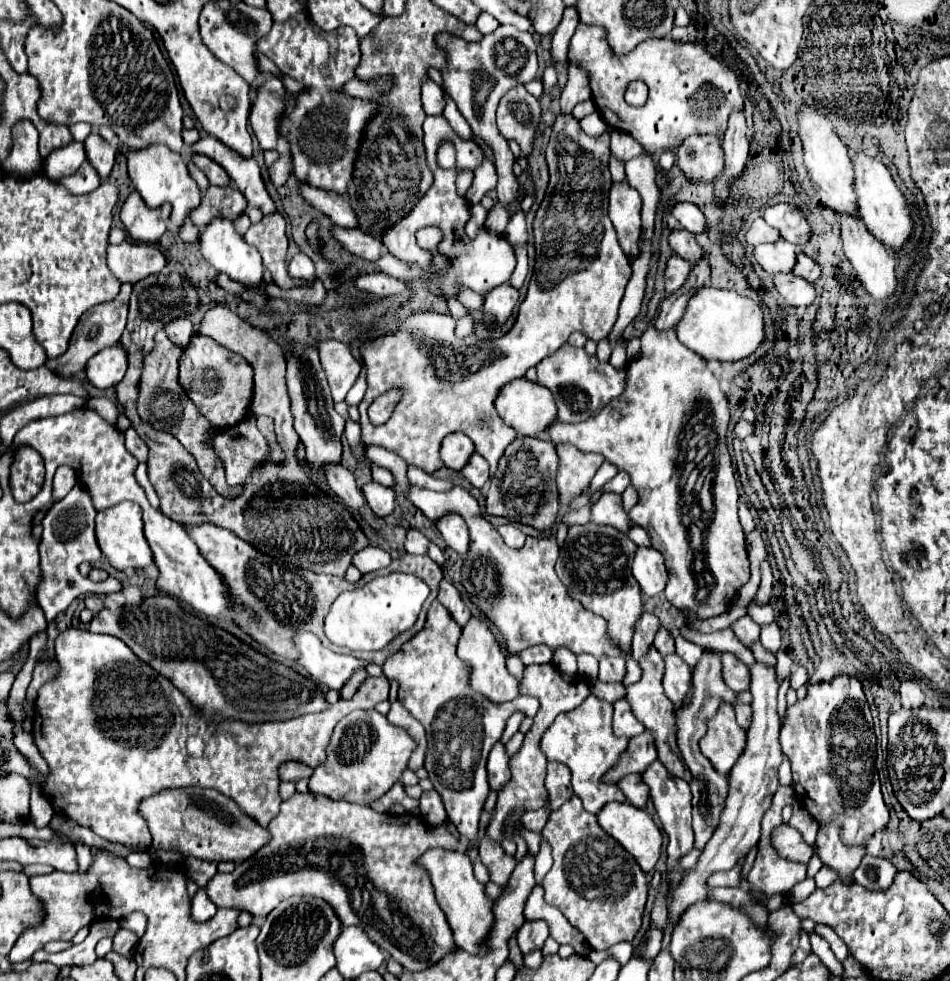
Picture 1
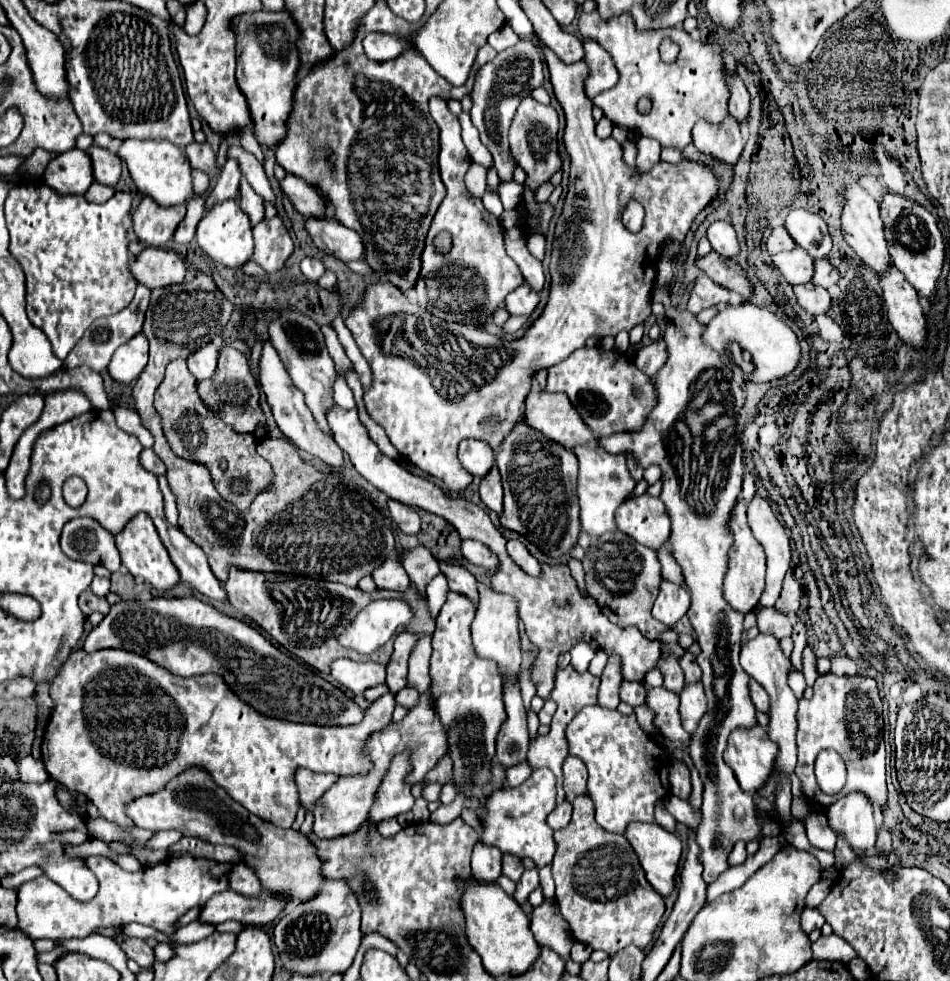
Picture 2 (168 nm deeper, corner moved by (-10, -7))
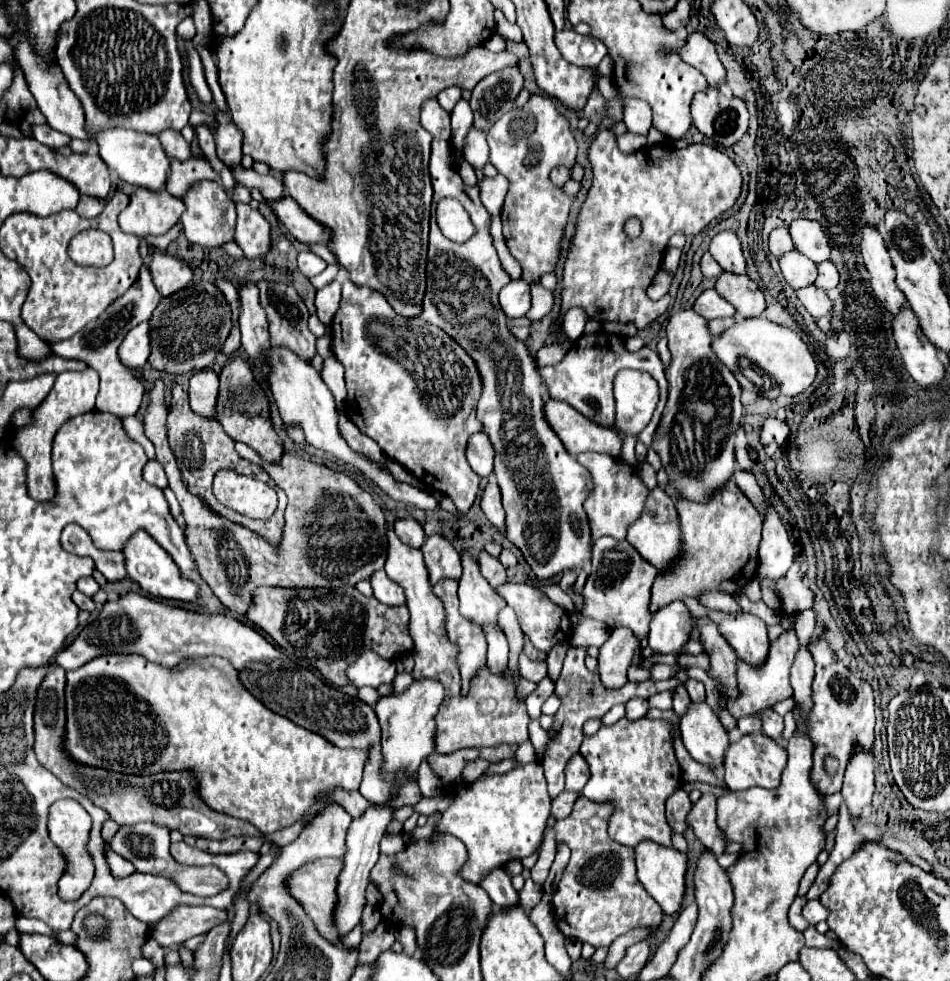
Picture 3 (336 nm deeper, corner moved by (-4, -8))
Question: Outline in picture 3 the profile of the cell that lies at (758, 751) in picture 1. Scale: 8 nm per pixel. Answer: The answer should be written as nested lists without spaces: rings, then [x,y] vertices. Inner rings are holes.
[[[686,597],[684,605],[690,609],[694,617],[712,617],[712,621],[718,623],[720,631],[724,631],[724,637],[728,639],[728,643],[736,649],[736,655],[740,657],[740,661],[752,667],[764,665],[764,661],[768,659],[770,641],[768,641],[766,623],[762,619],[748,613],[726,617],[718,611],[706,609],[692,597]]]

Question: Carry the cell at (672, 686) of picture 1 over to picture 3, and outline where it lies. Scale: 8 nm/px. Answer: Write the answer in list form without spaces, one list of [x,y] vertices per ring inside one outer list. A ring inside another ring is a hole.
[[[690,701],[690,705],[686,707],[686,713],[680,717],[680,731],[682,731],[684,747],[690,751],[690,755],[696,761],[704,763],[710,769],[722,765],[724,751],[730,745],[728,743],[728,733],[724,731],[720,719],[716,717],[716,713],[712,711],[712,707],[706,701]]]

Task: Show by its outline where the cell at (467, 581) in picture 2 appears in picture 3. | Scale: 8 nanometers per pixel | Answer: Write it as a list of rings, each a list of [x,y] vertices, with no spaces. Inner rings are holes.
[[[428,537],[422,545],[424,563],[430,575],[430,585],[436,585],[440,579],[460,579],[462,563],[460,555],[444,537]]]

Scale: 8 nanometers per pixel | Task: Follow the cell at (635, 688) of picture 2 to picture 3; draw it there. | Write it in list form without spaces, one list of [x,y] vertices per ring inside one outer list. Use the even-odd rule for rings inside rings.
[[[632,697],[628,703],[626,703],[626,715],[628,719],[640,719],[644,717],[648,711],[648,701],[644,697]]]

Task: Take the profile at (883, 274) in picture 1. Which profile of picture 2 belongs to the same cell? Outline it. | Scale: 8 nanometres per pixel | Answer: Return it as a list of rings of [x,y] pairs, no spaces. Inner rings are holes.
[[[894,266],[880,278],[880,286],[884,290],[888,320],[900,340],[912,348],[926,348],[926,316],[916,290]]]

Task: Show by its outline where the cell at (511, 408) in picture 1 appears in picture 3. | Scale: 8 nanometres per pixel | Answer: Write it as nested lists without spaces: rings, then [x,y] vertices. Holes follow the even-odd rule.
[[[548,399],[544,403],[544,417],[570,455],[578,455],[584,451],[600,451],[612,457],[620,455],[620,437],[612,429],[604,429],[594,421],[588,421],[570,405]]]

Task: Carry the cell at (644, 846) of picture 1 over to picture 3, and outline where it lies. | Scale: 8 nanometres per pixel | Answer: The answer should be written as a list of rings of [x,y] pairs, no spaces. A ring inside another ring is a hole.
[[[642,839],[636,847],[636,869],[638,869],[638,879],[644,885],[644,889],[654,897],[656,903],[660,903],[662,911],[672,915],[680,909],[682,895],[684,895],[684,873],[686,873],[686,855],[676,851],[674,847],[664,847],[656,841]]]

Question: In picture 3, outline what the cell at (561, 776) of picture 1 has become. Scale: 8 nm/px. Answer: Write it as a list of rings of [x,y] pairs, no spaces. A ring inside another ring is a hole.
[[[576,753],[574,757],[568,759],[564,773],[566,773],[566,791],[574,791],[574,793],[580,793],[590,777],[588,763],[584,761],[584,757],[580,753]]]

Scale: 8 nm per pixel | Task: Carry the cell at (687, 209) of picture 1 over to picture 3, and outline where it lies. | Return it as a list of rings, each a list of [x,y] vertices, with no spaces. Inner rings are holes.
[[[720,231],[710,243],[710,253],[724,271],[746,273],[746,261],[742,257],[740,241],[734,231]]]

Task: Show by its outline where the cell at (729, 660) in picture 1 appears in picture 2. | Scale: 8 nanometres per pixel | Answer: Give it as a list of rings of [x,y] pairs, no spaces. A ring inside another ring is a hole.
[[[750,680],[750,696],[758,712],[764,712],[764,714],[770,712],[770,696],[756,680]]]

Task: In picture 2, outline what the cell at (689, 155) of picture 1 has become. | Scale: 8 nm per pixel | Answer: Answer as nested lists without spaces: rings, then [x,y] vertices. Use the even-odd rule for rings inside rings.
[[[726,116],[722,124],[710,124],[708,120],[698,120],[698,124],[692,130],[692,138],[698,150],[726,164],[734,164],[740,152],[744,150],[740,124],[732,116]]]

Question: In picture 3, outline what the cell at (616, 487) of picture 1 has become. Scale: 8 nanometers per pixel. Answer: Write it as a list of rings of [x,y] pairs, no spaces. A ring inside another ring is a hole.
[[[614,333],[582,335],[578,341],[572,343],[572,347],[568,349],[566,357],[560,363],[550,365],[550,367],[542,367],[540,375],[542,375],[544,385],[550,391],[552,399],[558,399],[558,401],[564,401],[564,403],[572,405],[584,417],[588,417],[590,421],[594,421],[594,423],[598,423],[602,427],[616,429],[614,427],[614,423],[616,423],[616,403],[614,403],[614,395],[612,395],[612,379],[616,377],[616,373],[620,369],[626,369],[626,367],[650,373],[656,379],[658,389],[660,389],[660,403],[658,403],[658,407],[654,411],[654,417],[648,423],[648,427],[638,433],[638,441],[646,443],[648,448],[645,462],[652,465],[656,471],[659,471],[662,468],[662,464],[660,459],[658,459],[658,455],[652,451],[651,445],[654,431],[656,431],[656,427],[660,423],[662,409],[666,405],[668,383],[666,383],[666,377],[664,377],[664,365],[660,363],[658,355],[652,349],[640,349],[636,353],[630,353],[630,351],[624,349],[624,337],[622,335],[614,335]]]

